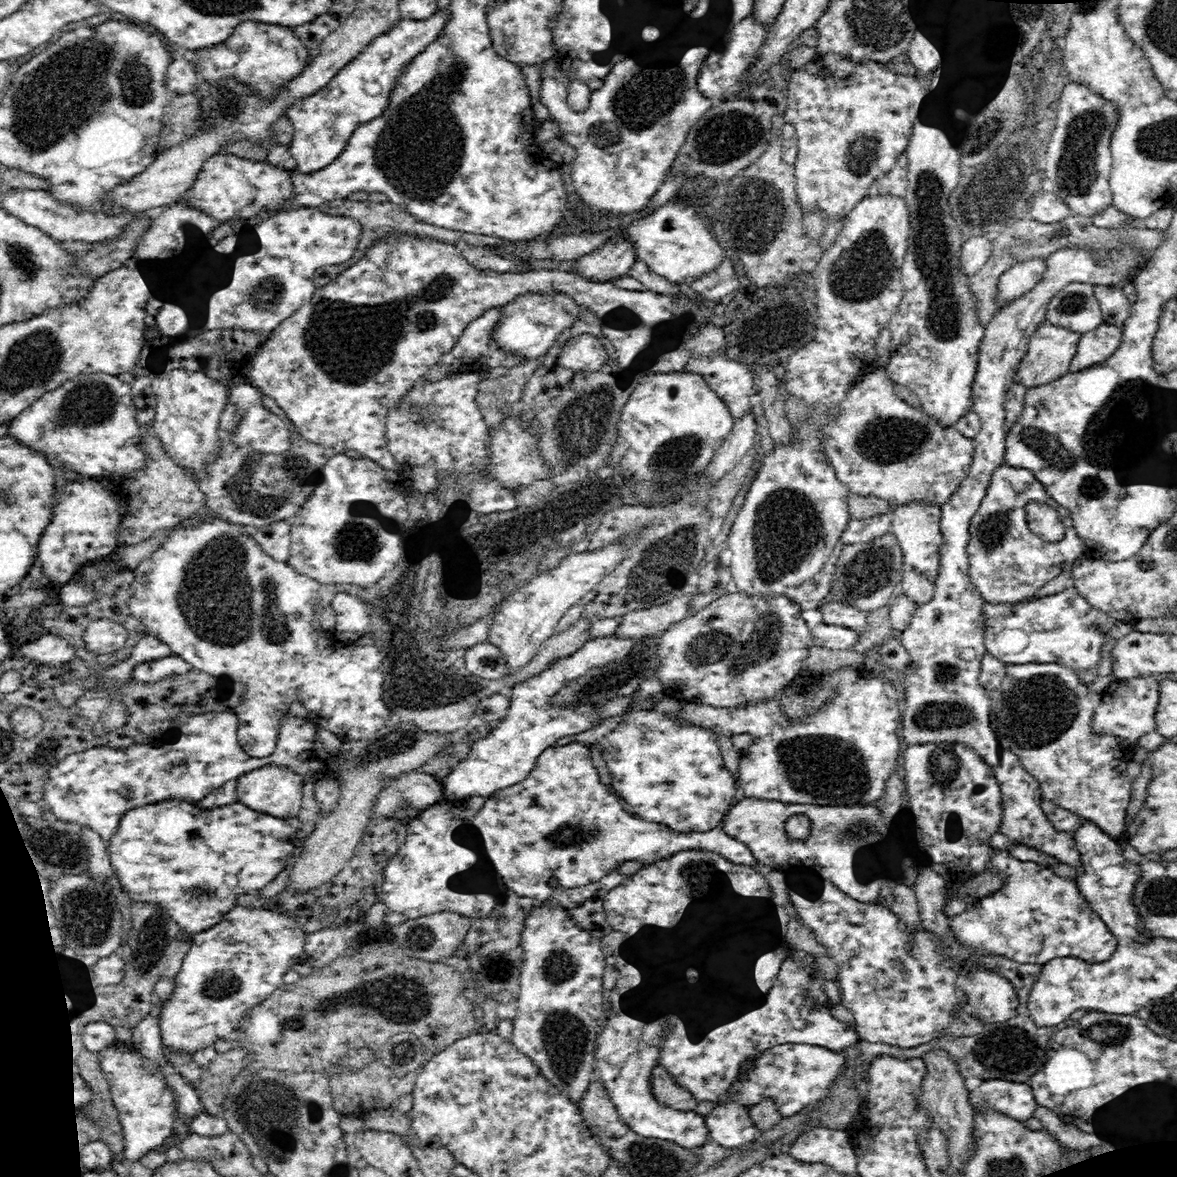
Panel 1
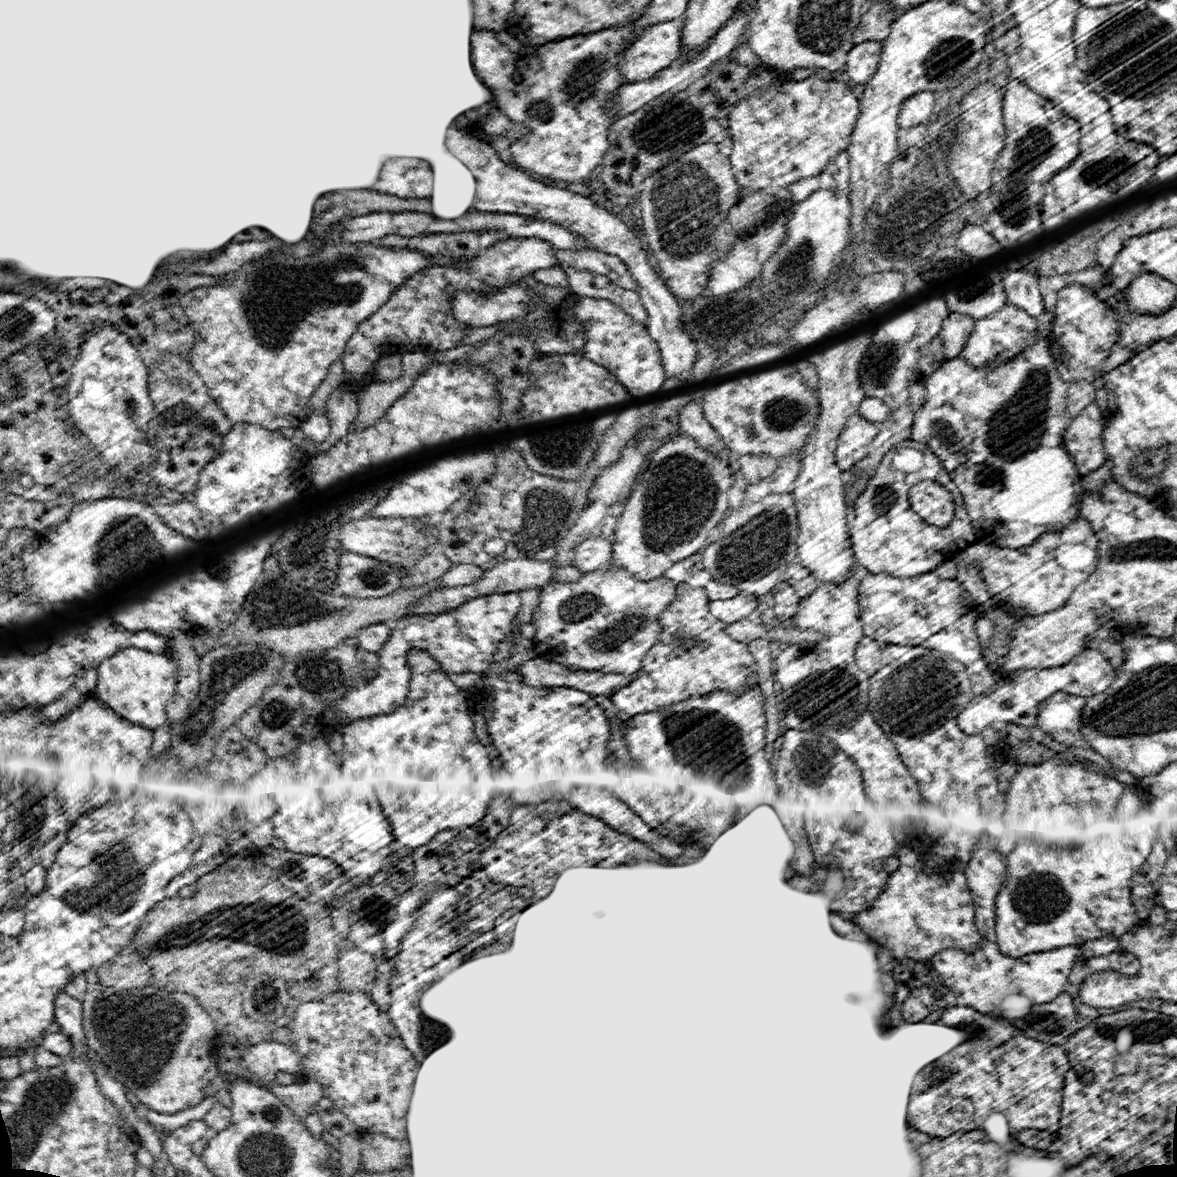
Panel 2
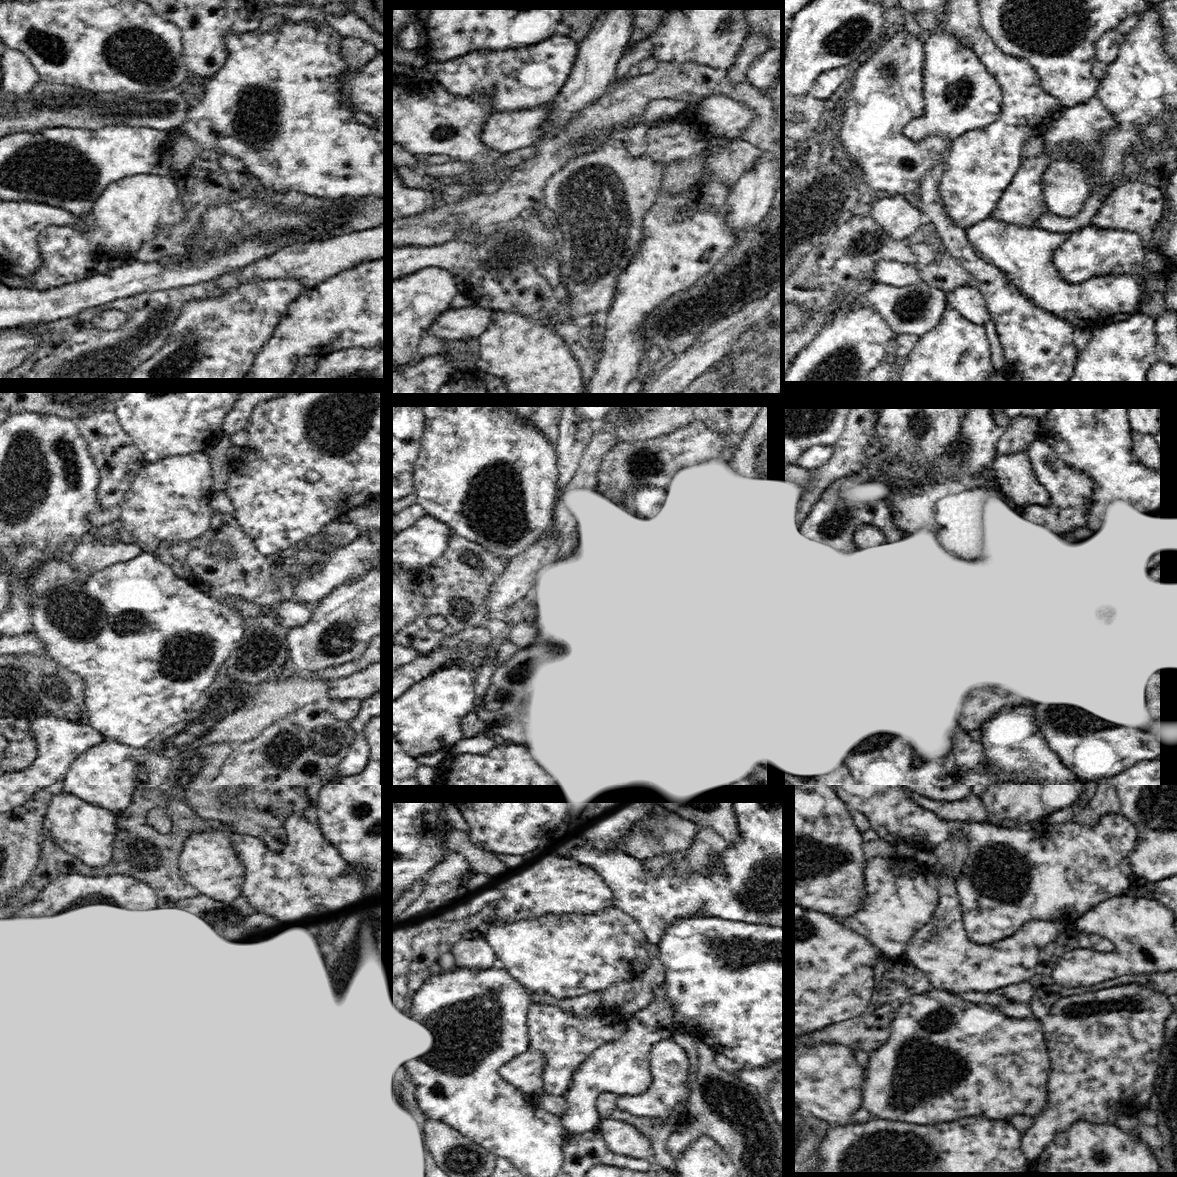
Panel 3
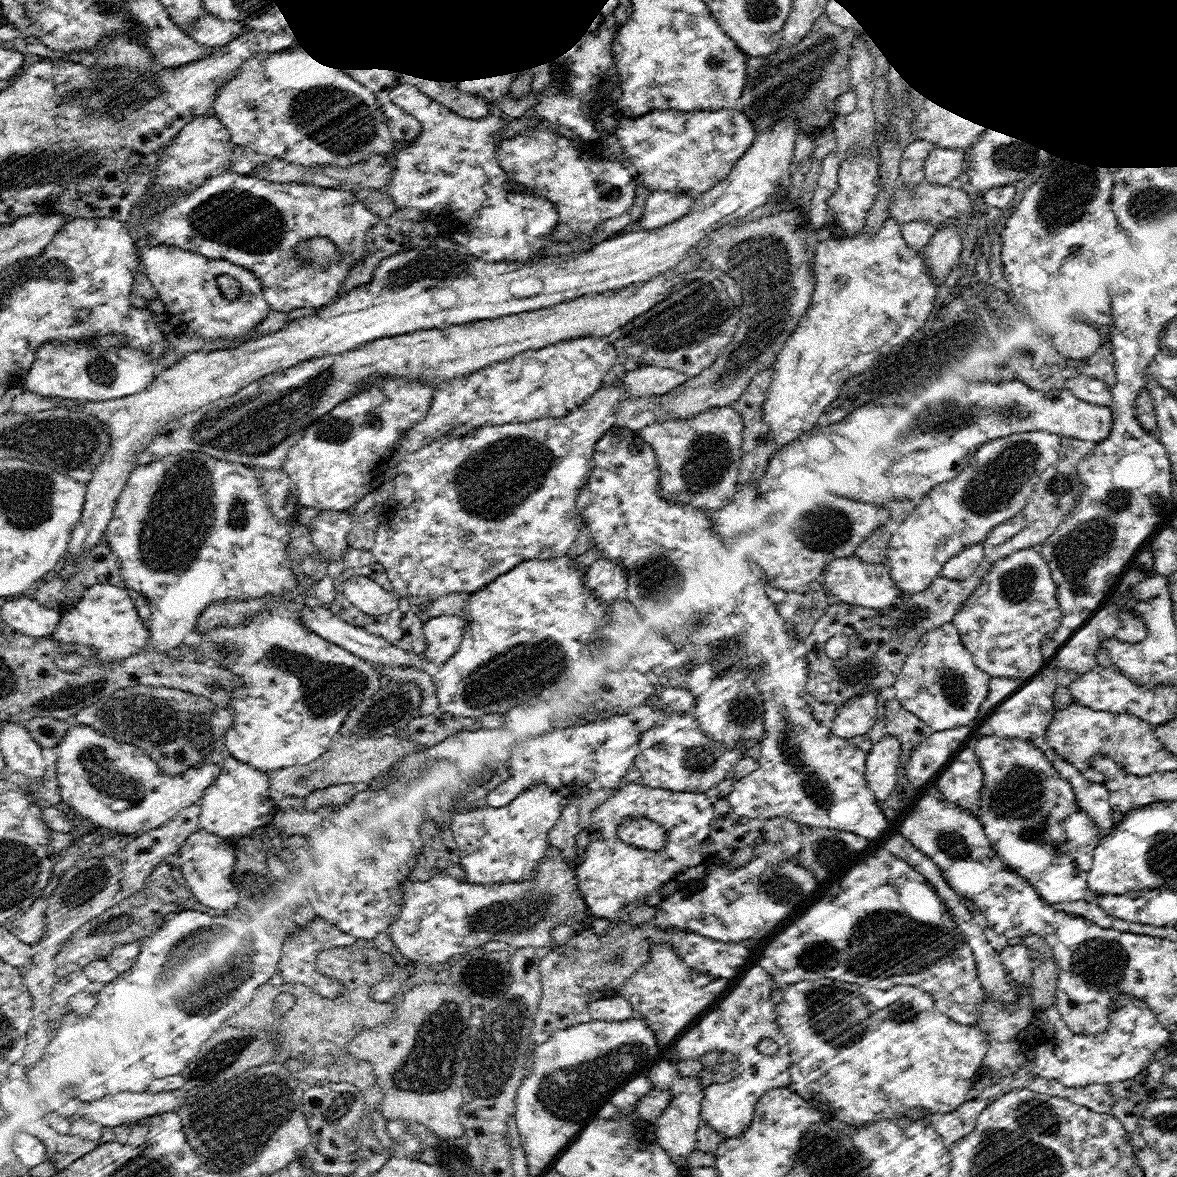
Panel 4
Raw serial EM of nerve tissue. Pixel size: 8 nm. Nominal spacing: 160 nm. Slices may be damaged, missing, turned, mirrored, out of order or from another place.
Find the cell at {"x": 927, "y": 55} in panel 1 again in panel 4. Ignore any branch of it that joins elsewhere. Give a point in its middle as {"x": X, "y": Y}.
{"x": 944, "y": 166}

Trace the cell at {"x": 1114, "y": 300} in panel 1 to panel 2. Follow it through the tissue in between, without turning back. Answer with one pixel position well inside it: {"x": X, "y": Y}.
{"x": 1022, "y": 288}

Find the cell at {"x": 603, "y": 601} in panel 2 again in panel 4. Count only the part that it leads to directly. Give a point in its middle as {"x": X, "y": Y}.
{"x": 676, "y": 755}

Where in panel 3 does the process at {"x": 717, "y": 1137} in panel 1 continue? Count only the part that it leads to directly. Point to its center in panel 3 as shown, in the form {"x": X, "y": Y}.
{"x": 622, "y": 1067}

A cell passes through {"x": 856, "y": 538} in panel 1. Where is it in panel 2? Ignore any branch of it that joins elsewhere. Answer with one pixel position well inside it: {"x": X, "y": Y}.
{"x": 784, "y": 479}

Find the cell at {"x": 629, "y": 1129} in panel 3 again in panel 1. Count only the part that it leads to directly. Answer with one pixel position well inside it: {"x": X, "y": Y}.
{"x": 827, "y": 1145}

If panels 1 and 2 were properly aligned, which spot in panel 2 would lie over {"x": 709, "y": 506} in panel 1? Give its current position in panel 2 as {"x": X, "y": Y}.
{"x": 605, "y": 463}

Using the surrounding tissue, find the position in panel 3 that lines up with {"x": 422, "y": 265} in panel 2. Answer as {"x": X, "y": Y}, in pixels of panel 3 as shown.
{"x": 339, "y": 270}

